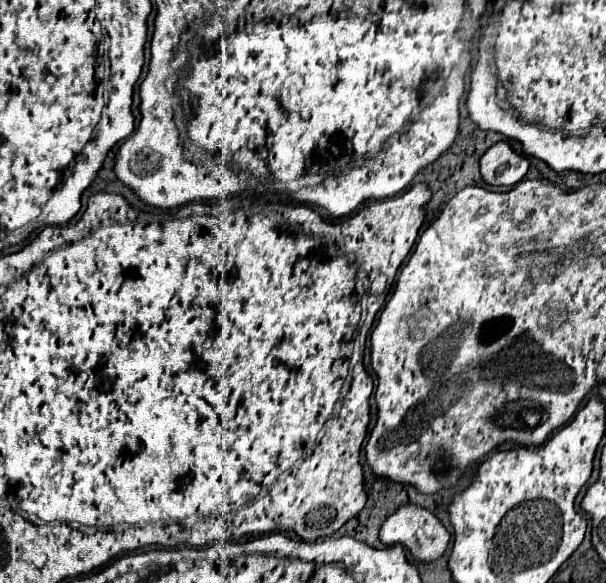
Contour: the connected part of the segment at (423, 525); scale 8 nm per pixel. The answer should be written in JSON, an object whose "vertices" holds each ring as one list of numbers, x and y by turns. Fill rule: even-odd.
{"vertices":[[400,505,382,525,380,539,384,545,402,545,412,553,414,559,428,563,428,561,440,559,446,553,450,543,450,533,442,525,442,521,428,509,420,505]]}

